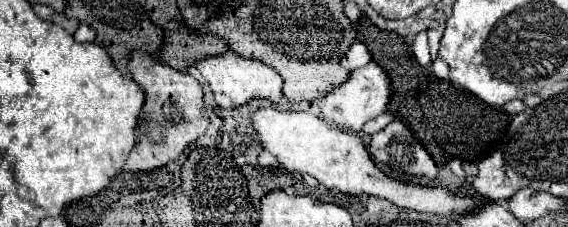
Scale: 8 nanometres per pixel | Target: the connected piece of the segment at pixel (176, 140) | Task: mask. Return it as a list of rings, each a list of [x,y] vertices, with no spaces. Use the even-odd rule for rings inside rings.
[[[133,51],[129,55],[127,69],[145,91],[145,105],[141,111],[143,115],[139,117],[141,121],[137,121],[137,145],[131,149],[123,169],[151,171],[169,161],[175,161],[189,143],[205,133],[209,117],[203,103],[203,91],[189,73],[181,73],[177,69],[171,69],[169,65],[161,65],[161,61],[149,57],[149,53],[145,51]]]

